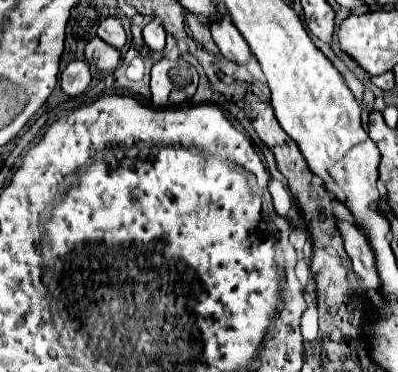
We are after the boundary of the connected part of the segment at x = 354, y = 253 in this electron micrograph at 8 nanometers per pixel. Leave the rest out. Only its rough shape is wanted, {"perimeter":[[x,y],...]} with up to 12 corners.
{"perimeter":[[338,219],[344,249],[368,291],[376,291],[374,253],[364,233]]}

